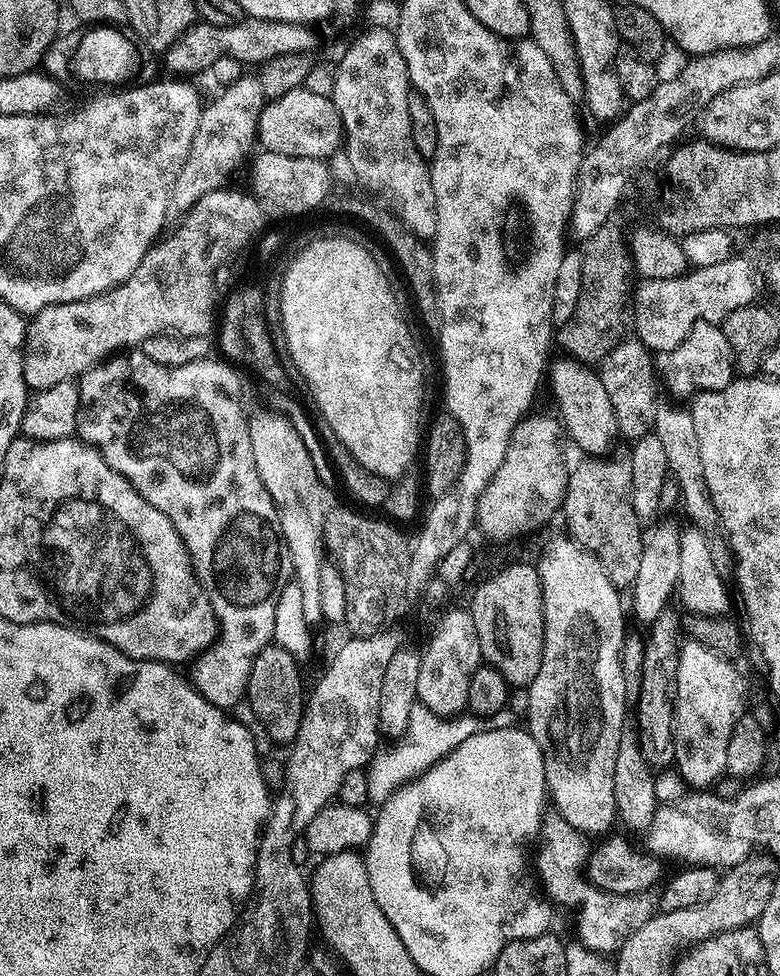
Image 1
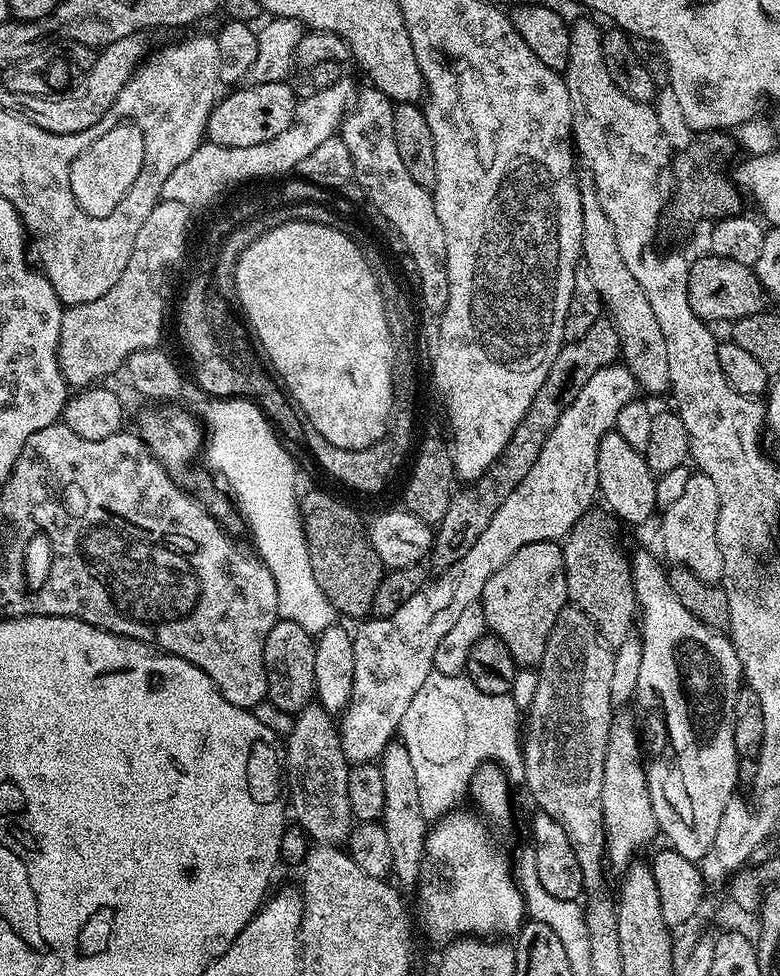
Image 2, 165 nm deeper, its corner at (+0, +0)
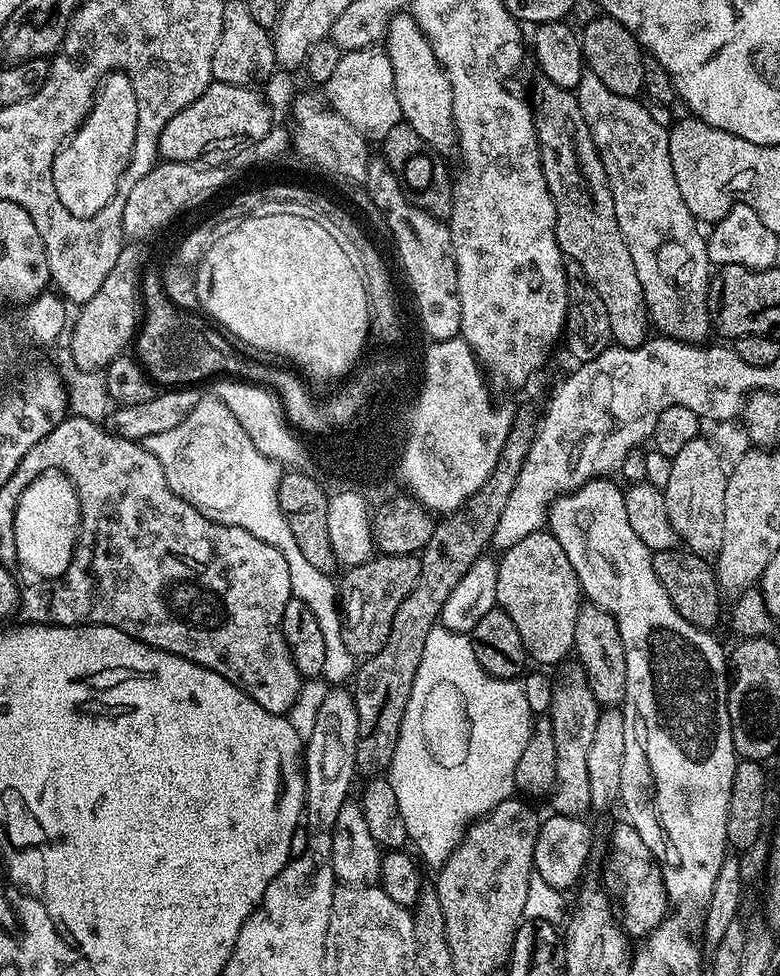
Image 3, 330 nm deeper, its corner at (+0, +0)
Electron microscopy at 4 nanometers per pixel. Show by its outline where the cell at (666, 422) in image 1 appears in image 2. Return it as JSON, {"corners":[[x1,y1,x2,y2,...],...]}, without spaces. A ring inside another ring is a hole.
{"corners":[[590,182,581,183,580,197,582,198,582,246,580,247,580,254,582,259,586,262,586,266,590,270,590,278,594,281,595,288,598,289,601,305,603,305,606,309,612,325,618,330,618,336,620,338,619,359,622,361,624,367,630,370,630,374,634,377,637,385,639,385,643,391,645,388,648,392,667,393,670,389,670,361,668,361,668,357,666,355,666,338,662,338,662,329,658,326,658,318,654,318,654,310,650,307,650,298,646,298,646,294,642,290,642,286,638,286,638,278,634,278,634,274,630,274,630,270,626,270,626,262,622,262,622,250,618,250,618,238,614,234,614,226,610,226,610,220,606,218,606,212,602,210,602,206,598,202,598,194,596,193,595,186]]}

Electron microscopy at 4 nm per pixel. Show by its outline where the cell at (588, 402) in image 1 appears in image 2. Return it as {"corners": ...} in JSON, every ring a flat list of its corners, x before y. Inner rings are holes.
{"corners":[[616,431,607,432,598,446,598,493,605,500,607,511,613,517,625,520,628,524,644,524,658,512,656,503,657,475,650,470,643,452,629,446,626,438],[656,512,656,513,655,513],[621,516,621,517,620,517]]}

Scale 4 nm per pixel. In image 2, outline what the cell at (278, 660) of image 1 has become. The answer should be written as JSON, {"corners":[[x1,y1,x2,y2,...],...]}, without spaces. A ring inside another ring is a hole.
{"corners":[[277,619,276,624,266,634,266,682,268,683,268,699,284,712,295,714,301,712,307,704,313,703,316,695,314,682,314,654,316,641,313,633,307,632,298,622]]}

